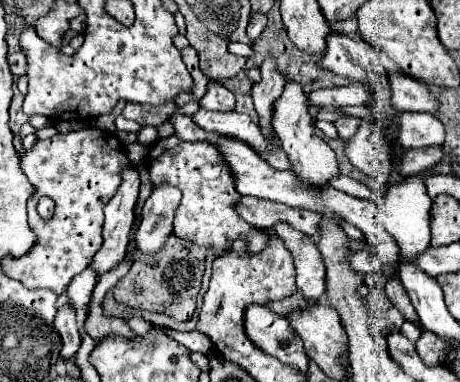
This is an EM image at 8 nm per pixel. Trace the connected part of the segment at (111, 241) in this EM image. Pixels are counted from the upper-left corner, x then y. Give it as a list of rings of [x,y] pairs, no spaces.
[[[126,165],[122,173],[120,189],[112,197],[112,201],[108,201],[108,205],[104,207],[104,215],[106,215],[104,231],[102,231],[104,243],[100,251],[94,255],[94,261],[90,265],[92,269],[98,271],[98,275],[118,265],[126,255],[130,229],[134,223],[134,207],[138,201],[138,185],[140,185],[138,169],[134,165]]]

